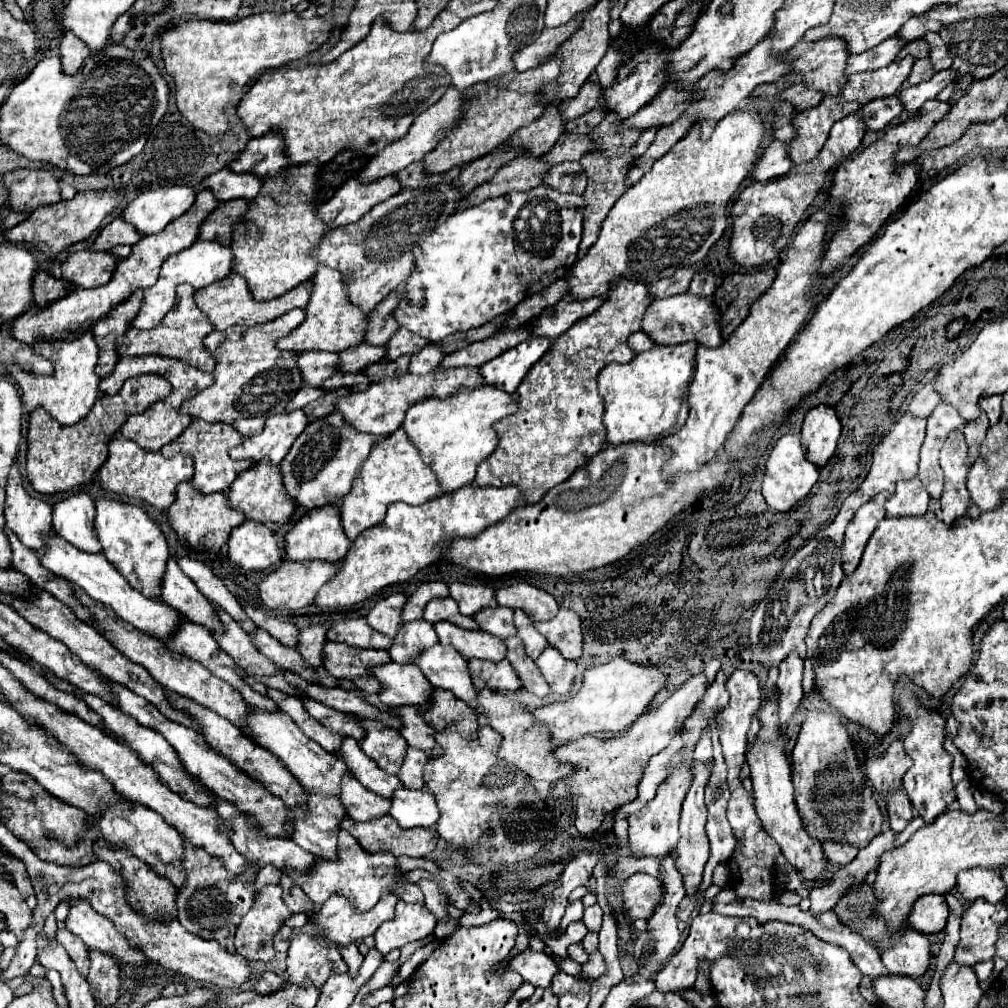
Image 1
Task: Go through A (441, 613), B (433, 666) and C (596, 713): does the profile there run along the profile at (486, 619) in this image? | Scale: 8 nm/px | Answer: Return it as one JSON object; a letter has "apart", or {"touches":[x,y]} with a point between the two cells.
{"A":{"touches":[476,622]},"B":"apart","C":"apart"}

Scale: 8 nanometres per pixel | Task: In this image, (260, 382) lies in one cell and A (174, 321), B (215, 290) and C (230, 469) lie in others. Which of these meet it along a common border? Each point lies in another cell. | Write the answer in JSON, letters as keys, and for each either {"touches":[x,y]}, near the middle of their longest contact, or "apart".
{"A":{"touches":[209,351]},"B":{"touches":[259,323]},"C":{"touches":[221,422]}}

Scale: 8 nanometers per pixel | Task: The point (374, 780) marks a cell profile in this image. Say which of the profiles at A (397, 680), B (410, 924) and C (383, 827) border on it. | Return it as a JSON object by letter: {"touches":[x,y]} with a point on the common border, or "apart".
{"A":"apart","B":"apart","C":"apart"}

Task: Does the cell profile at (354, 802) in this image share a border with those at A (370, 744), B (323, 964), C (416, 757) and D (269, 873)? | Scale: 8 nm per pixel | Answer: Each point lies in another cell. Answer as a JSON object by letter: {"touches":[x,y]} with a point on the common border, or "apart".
{"A":"apart","B":"apart","C":"apart","D":"apart"}

